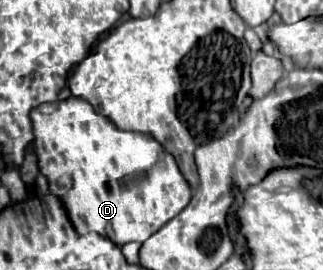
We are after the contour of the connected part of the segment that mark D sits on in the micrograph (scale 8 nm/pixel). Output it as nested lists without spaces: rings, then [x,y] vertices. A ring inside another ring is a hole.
[[[67,98],[63,102],[55,100],[55,102],[49,102],[49,104],[41,104],[37,106],[33,112],[31,112],[31,120],[33,120],[33,132],[35,132],[35,140],[33,140],[33,148],[37,152],[37,158],[39,158],[39,170],[43,176],[47,176],[49,180],[49,190],[51,194],[59,196],[69,212],[69,218],[73,222],[73,226],[77,228],[79,234],[87,234],[87,232],[97,232],[101,236],[107,236],[109,240],[113,240],[115,244],[123,246],[127,242],[145,242],[151,234],[155,234],[163,224],[167,224],[171,218],[175,218],[191,200],[191,188],[187,184],[187,180],[183,178],[183,174],[179,172],[177,168],[177,162],[175,158],[155,140],[151,138],[149,134],[143,134],[143,132],[127,132],[127,130],[119,130],[107,116],[103,114],[97,114],[93,110],[93,106],[87,102],[87,100],[81,100],[81,98]]]

